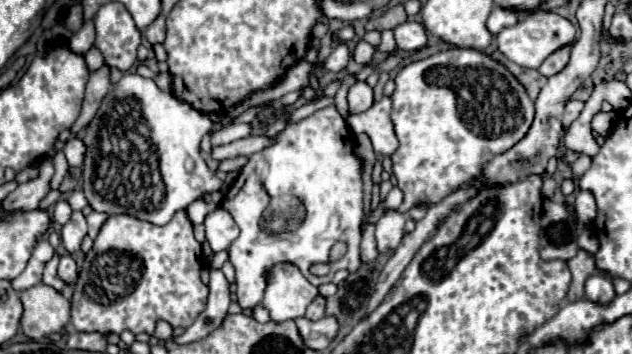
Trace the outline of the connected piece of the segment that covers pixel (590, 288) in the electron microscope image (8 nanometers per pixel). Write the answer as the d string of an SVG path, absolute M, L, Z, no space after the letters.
M594 275L590 277L590 281L586 281L586 295L590 297L590 301L612 301L616 297L616 291L614 291L614 285L608 277L604 275Z

